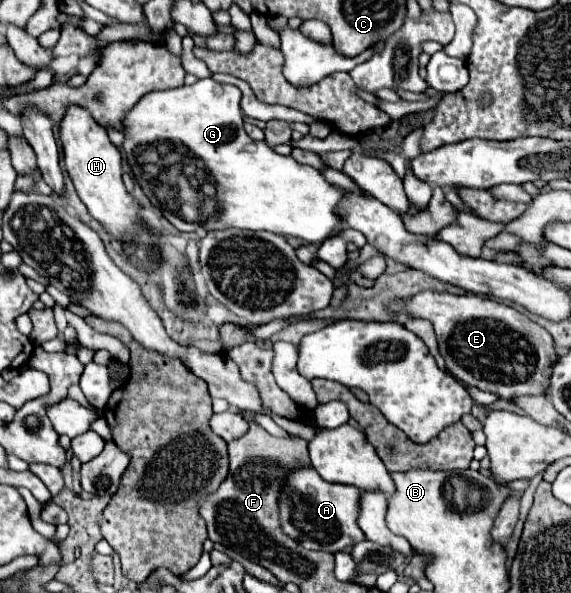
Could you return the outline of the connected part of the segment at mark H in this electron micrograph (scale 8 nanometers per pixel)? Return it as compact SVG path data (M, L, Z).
M71 104L65 110L59 124L59 138L63 146L65 168L75 184L81 202L87 206L91 216L99 220L115 240L129 236L135 230L135 222L145 224L137 214L137 200L125 190L121 180L121 152L111 144L107 130L99 126L85 108Z

